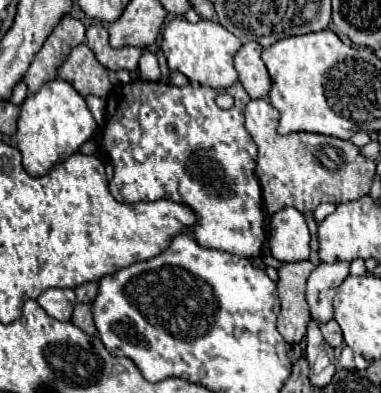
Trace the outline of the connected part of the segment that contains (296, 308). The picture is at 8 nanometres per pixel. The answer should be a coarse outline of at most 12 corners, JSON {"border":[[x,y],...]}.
{"border":[[309,260],[279,268],[277,330],[299,344],[311,320],[305,282]]}

